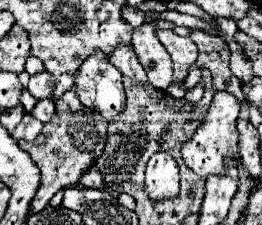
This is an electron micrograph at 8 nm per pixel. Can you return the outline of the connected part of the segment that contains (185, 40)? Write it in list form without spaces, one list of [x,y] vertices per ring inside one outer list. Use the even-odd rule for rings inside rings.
[[[157,31],[157,37],[173,59],[173,83],[185,81],[189,67],[197,61],[197,45],[189,37],[179,37],[173,31]]]

